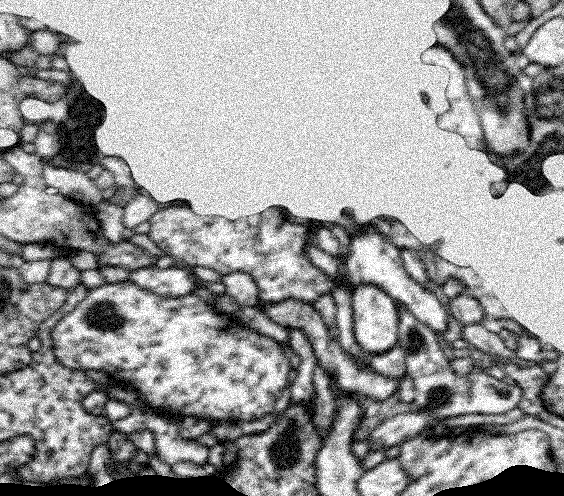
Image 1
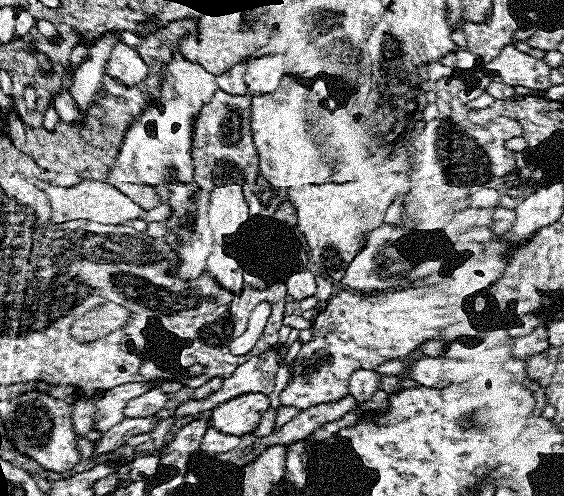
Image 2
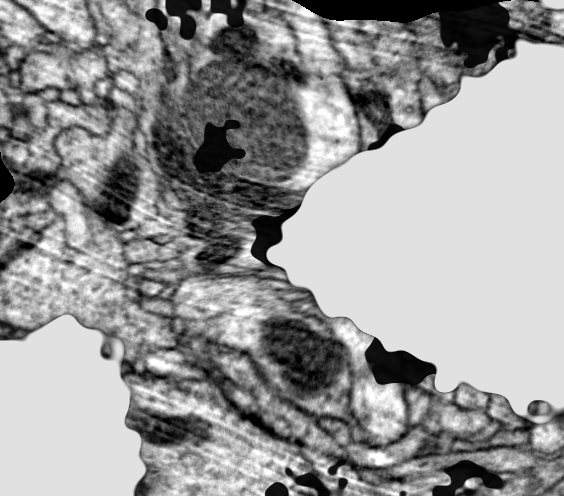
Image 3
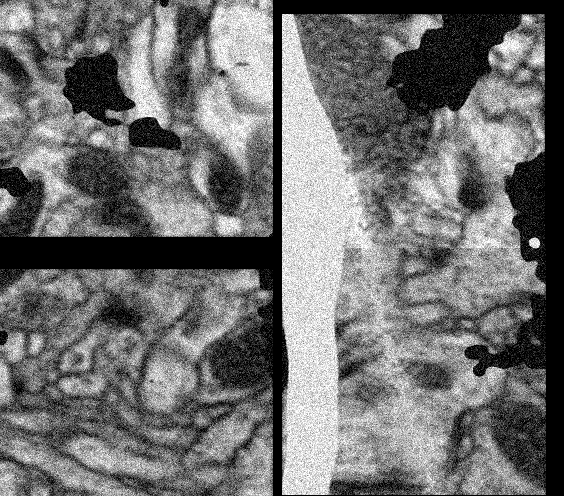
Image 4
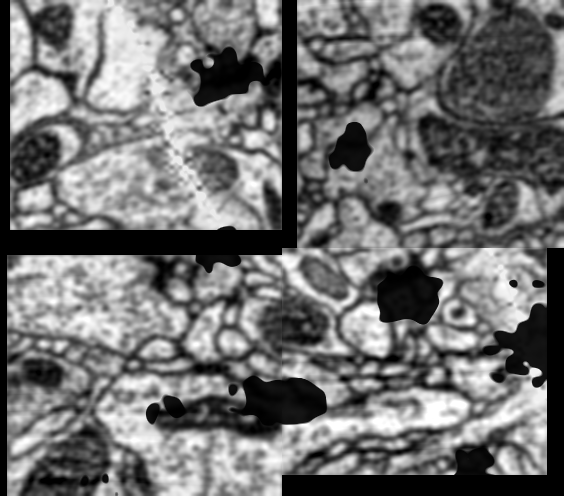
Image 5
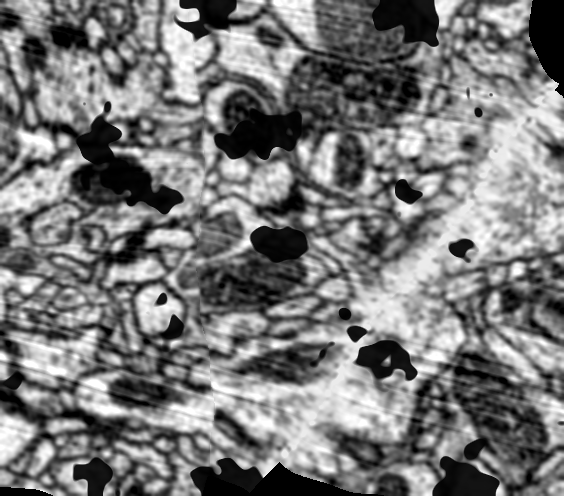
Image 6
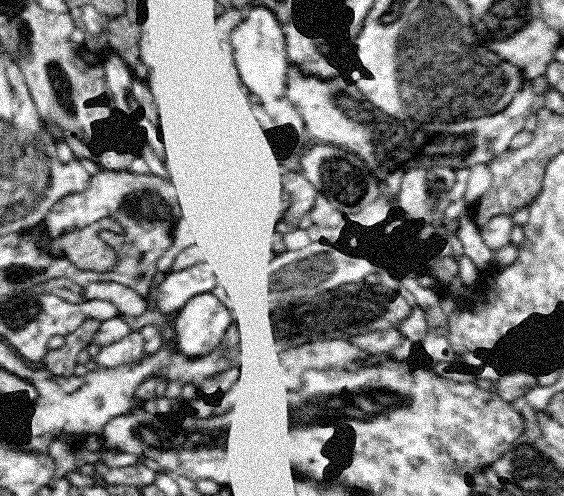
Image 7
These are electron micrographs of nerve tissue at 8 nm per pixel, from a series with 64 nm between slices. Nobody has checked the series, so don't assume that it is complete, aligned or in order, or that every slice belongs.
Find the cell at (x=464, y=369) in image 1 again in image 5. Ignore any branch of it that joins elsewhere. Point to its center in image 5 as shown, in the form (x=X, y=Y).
(x=204, y=446)

